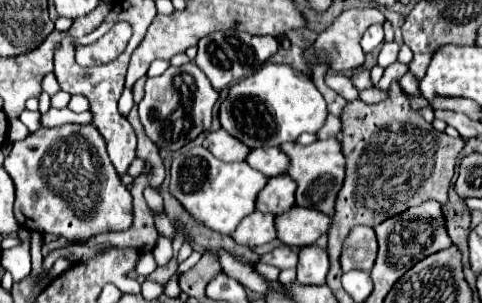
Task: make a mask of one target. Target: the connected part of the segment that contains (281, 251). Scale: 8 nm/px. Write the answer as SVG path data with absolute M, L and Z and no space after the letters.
M279 247L279 249L273 249L271 253L263 255L261 257L263 263L269 263L269 265L275 265L279 269L289 269L289 267L297 267L299 259L297 259L297 253L293 253L291 249L287 247Z

